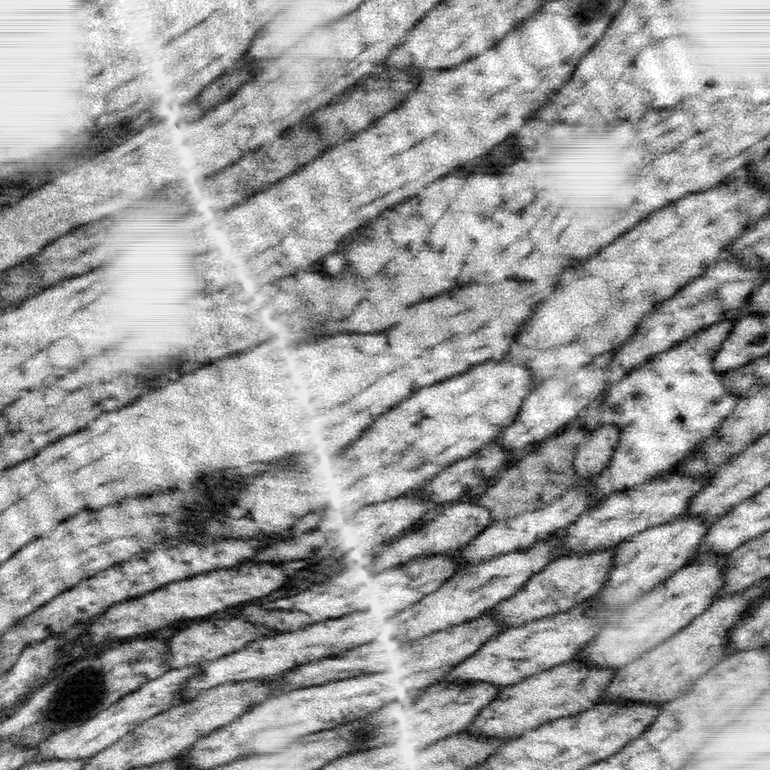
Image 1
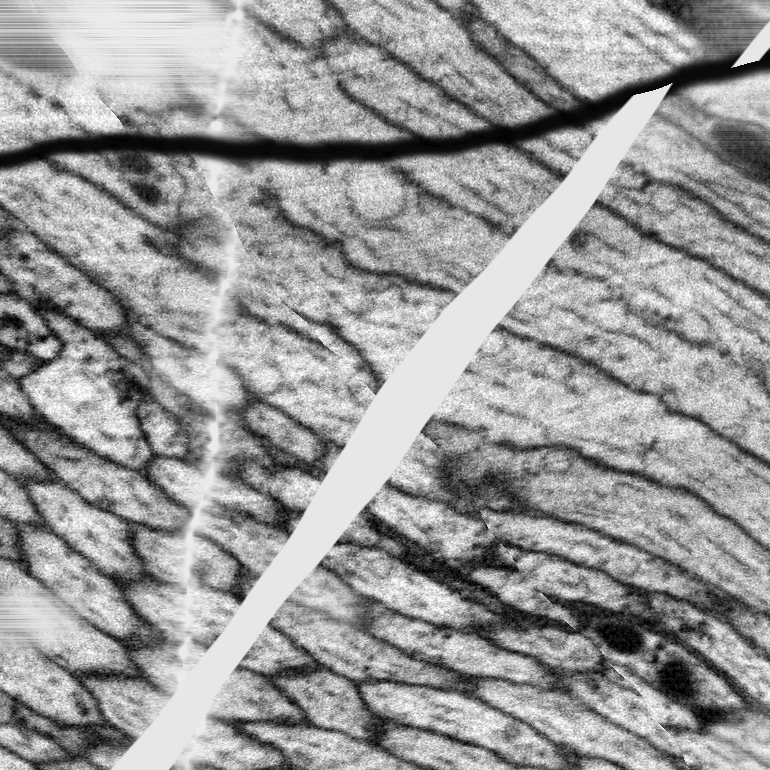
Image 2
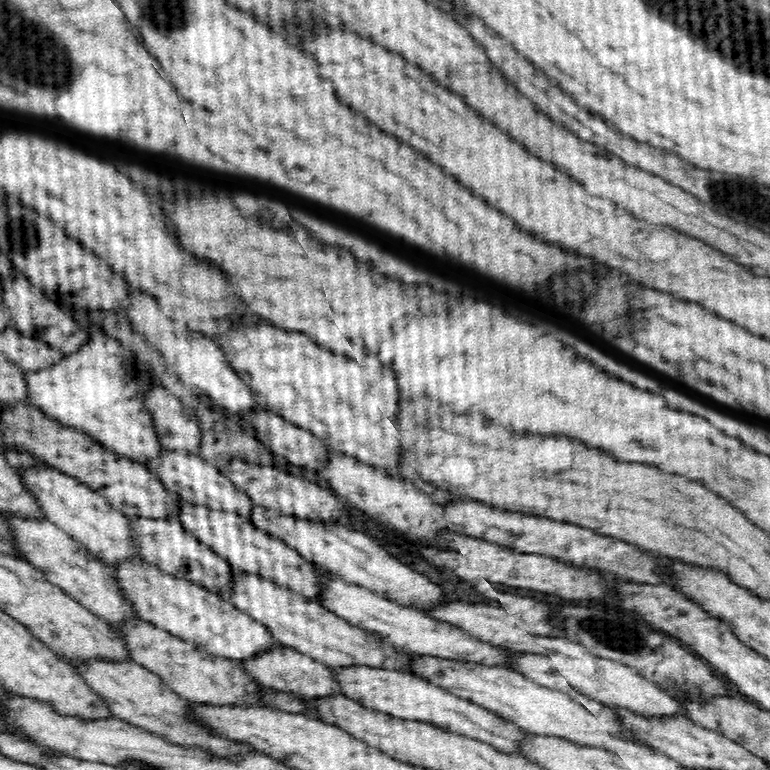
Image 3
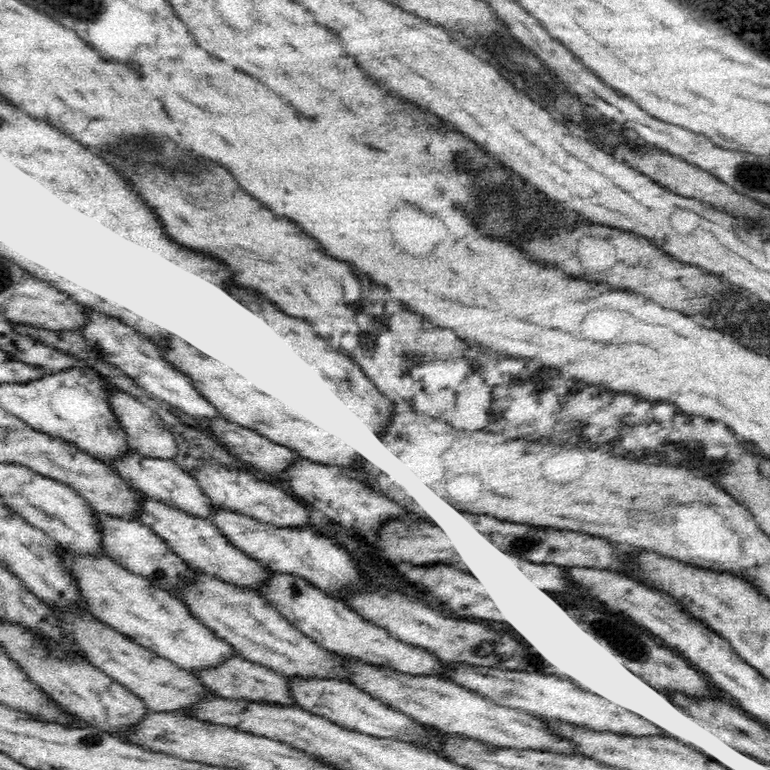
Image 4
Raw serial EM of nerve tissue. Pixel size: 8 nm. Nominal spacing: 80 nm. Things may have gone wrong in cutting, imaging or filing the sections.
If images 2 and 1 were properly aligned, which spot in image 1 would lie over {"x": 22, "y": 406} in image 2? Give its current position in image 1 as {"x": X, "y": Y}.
{"x": 745, "y": 420}

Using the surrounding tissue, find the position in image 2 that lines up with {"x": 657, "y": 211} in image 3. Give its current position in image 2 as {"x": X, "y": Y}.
{"x": 662, "y": 160}

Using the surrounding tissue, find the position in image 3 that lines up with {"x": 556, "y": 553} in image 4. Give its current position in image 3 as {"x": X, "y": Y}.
{"x": 543, "y": 545}

